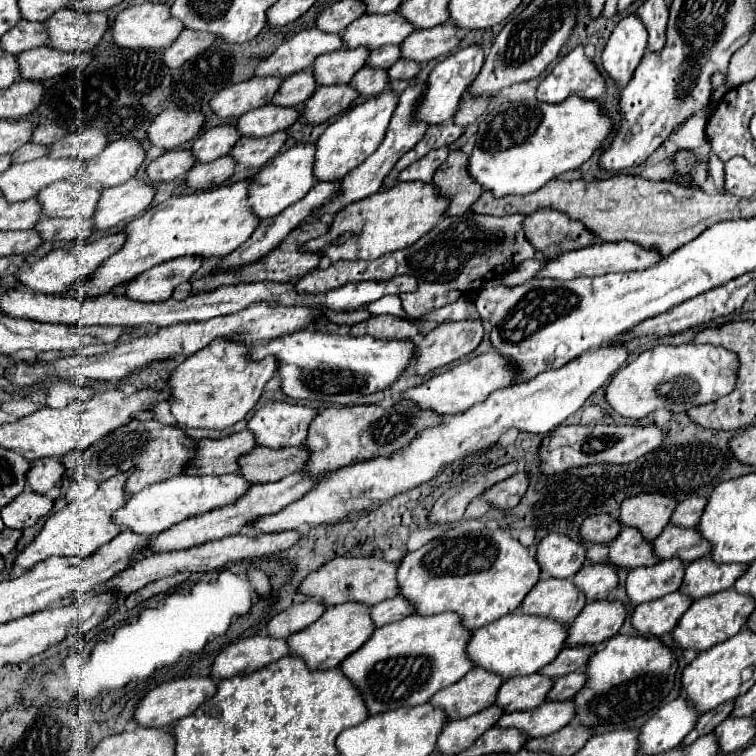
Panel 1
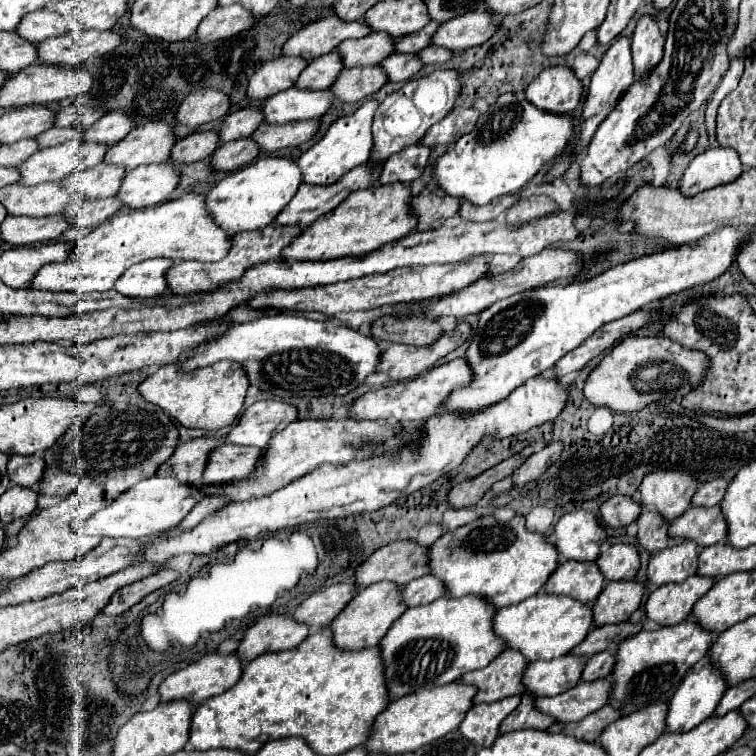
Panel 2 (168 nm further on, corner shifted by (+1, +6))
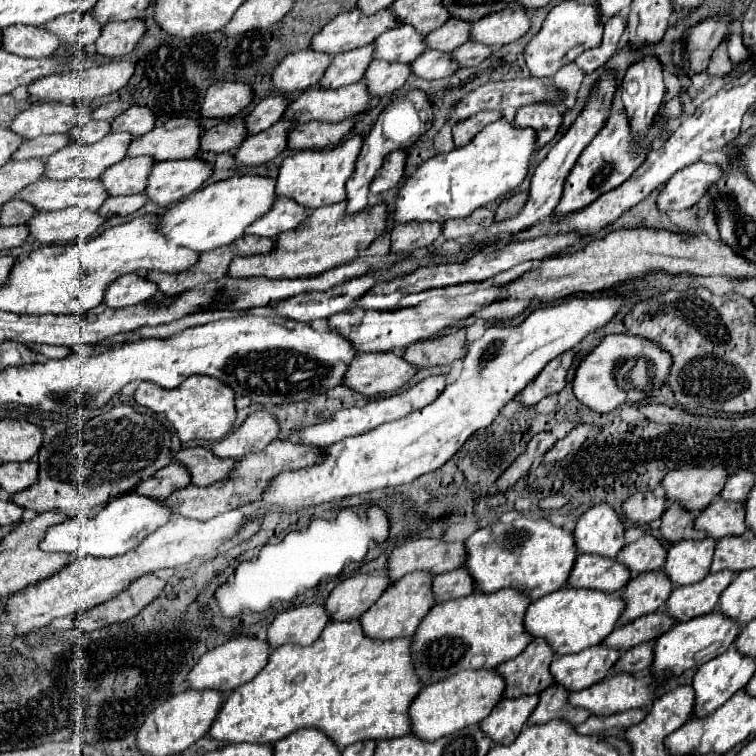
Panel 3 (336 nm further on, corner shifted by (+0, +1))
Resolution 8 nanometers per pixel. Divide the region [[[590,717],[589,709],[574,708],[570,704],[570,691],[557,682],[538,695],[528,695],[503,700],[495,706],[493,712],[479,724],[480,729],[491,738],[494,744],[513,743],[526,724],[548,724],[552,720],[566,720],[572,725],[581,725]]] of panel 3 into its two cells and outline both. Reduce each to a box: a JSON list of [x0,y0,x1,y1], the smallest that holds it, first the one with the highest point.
[[528,682,590,725],[478,694,539,745]]

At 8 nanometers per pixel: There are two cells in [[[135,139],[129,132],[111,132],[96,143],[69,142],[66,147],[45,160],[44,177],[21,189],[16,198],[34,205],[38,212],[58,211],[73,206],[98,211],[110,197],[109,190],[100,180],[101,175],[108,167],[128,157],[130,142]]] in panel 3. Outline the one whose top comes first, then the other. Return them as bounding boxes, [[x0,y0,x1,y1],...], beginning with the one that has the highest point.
[[44,132,135,180],[16,177,110,211]]

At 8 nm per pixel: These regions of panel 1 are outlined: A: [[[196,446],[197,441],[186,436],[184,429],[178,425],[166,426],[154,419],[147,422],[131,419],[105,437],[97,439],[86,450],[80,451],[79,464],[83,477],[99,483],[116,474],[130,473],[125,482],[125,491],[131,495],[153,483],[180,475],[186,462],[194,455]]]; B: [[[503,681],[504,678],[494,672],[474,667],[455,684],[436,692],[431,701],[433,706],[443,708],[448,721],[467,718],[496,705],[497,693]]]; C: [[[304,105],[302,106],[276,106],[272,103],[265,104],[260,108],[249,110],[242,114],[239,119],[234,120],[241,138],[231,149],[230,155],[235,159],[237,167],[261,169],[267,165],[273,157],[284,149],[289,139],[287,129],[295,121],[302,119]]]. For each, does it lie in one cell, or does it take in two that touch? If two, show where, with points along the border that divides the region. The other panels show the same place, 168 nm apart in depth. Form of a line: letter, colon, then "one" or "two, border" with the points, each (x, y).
A: one
B: one
C: two, border (285, 131), (279, 130), (263, 136), (242, 137)

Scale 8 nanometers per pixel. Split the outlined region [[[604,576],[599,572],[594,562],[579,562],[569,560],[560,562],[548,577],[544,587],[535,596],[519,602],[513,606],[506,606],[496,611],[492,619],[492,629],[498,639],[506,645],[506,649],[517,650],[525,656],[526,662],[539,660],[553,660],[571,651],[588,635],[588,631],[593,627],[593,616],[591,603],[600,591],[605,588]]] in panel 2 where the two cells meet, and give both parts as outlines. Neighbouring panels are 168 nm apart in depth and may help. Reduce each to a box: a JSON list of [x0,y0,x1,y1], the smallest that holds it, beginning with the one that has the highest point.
[[541,560,605,605],[492,591,593,662]]

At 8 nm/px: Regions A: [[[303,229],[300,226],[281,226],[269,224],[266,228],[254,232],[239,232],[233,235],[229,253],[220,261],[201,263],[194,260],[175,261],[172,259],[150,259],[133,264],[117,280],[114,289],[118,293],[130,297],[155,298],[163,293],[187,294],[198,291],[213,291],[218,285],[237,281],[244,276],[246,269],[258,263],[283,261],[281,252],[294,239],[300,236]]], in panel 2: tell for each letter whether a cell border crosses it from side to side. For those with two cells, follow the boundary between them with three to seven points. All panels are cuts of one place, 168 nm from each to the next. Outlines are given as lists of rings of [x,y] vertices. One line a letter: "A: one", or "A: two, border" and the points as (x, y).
A: two, border (174, 262), (164, 274), (168, 291)

